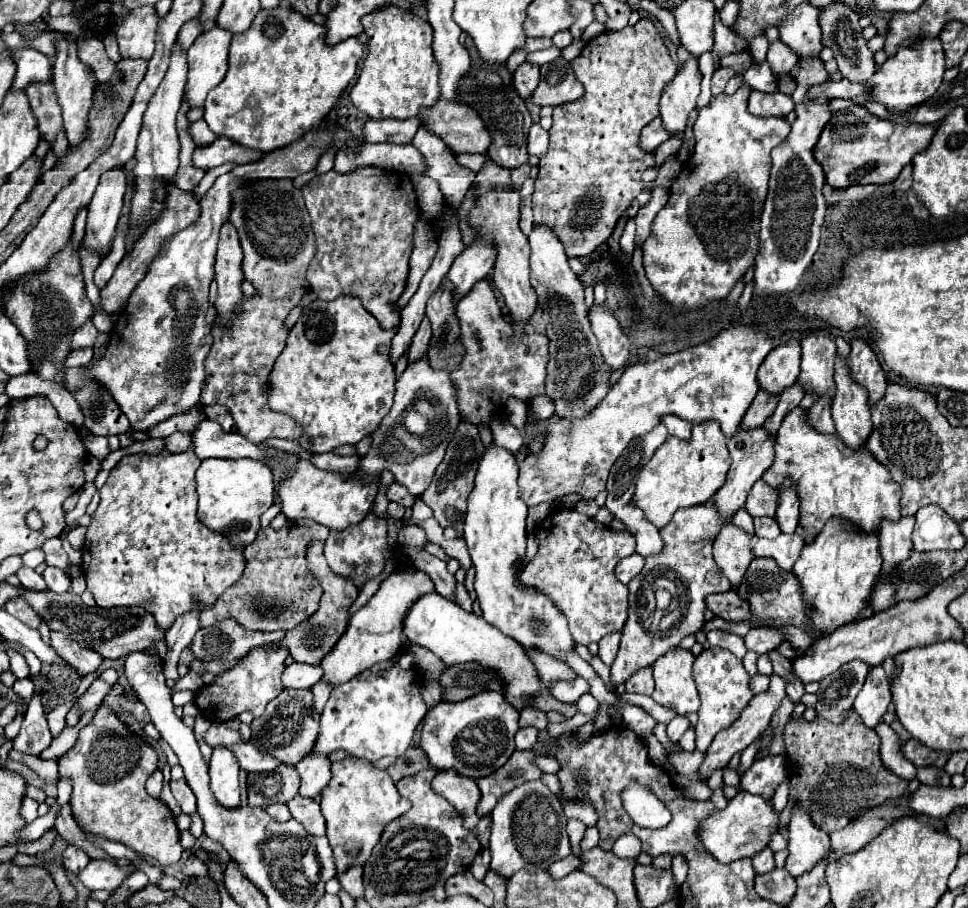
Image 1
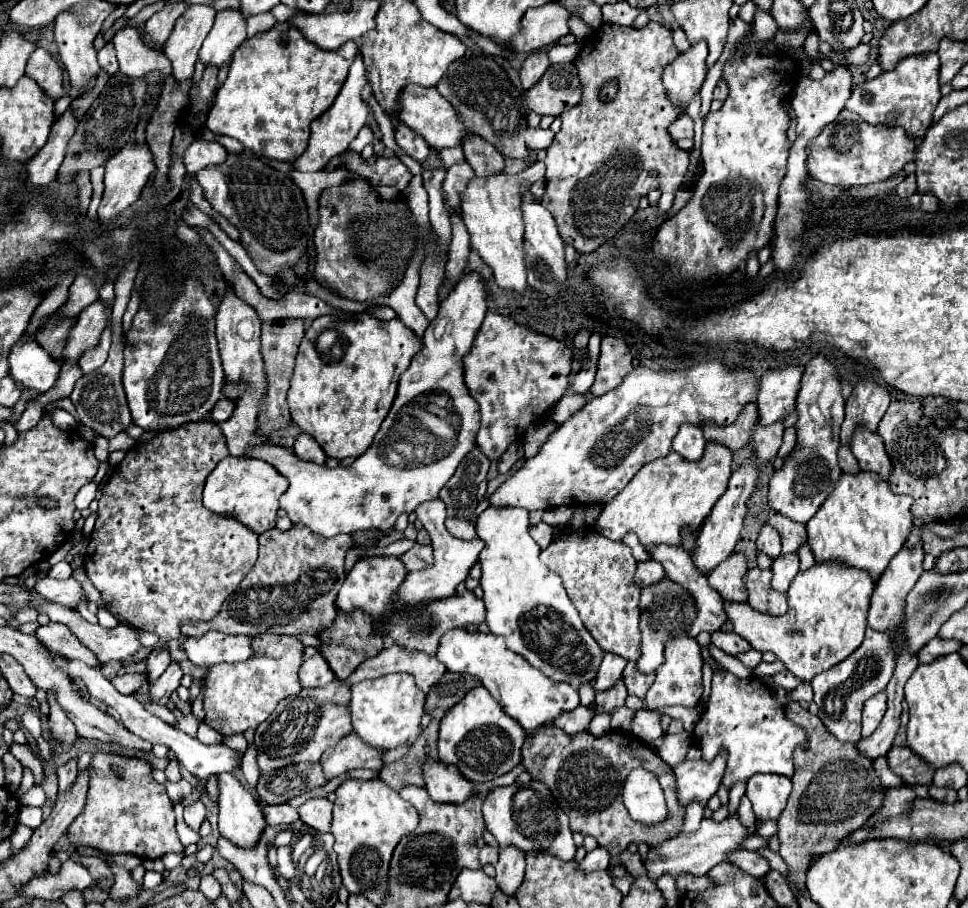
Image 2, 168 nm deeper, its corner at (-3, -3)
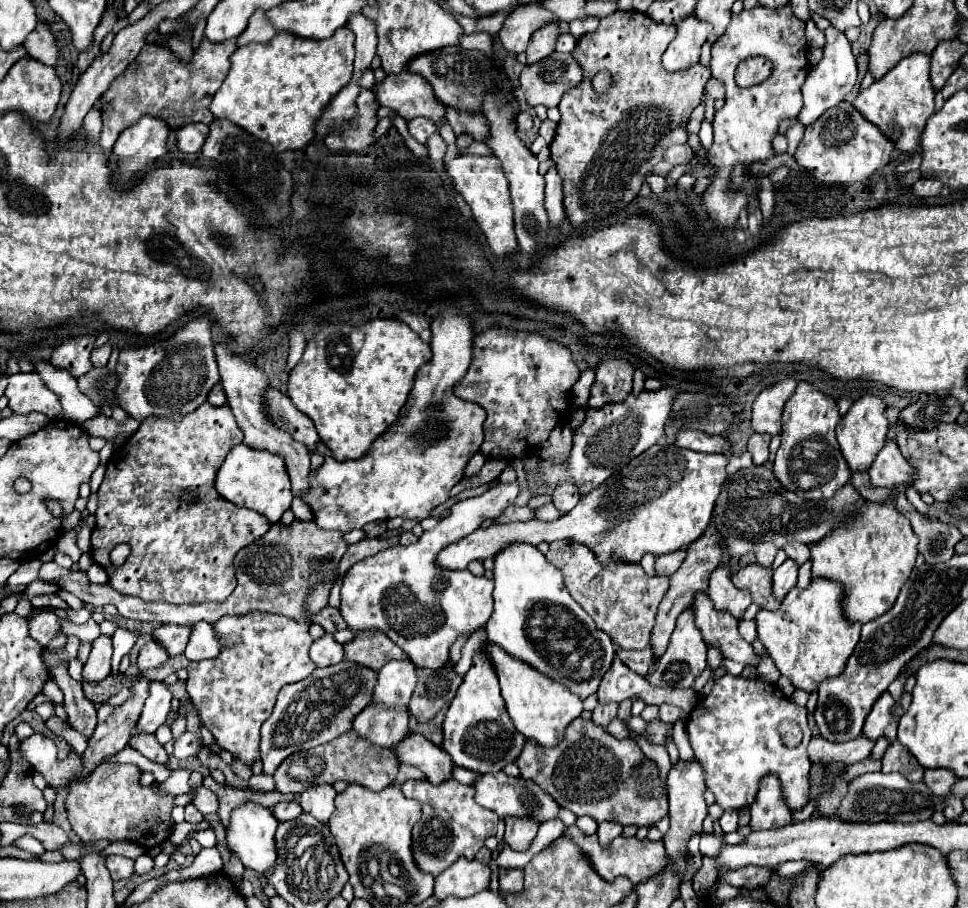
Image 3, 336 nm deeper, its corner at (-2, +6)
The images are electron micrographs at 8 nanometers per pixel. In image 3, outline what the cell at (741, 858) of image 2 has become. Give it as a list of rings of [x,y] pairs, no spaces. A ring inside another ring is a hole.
[[[701,834],[699,849],[703,856],[717,856],[719,848],[721,848],[721,836]]]

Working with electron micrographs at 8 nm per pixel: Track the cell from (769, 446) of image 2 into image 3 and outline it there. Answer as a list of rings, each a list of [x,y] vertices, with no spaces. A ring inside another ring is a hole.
[[[753,434],[749,438],[749,452],[753,456],[753,464],[763,464],[769,460],[769,442],[771,442],[771,436],[759,436],[759,434]]]

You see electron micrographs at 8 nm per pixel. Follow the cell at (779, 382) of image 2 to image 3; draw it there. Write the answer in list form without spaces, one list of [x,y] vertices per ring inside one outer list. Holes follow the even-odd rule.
[[[783,380],[763,390],[757,396],[757,400],[753,402],[753,418],[751,418],[753,432],[771,434],[771,436],[781,432],[781,414],[783,414],[785,402],[795,392],[795,386],[797,384],[793,380]]]

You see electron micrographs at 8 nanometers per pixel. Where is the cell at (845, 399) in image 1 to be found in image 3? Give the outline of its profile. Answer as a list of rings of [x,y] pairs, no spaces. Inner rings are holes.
[[[893,440],[885,442],[885,446],[877,454],[873,466],[869,468],[871,484],[883,486],[883,488],[893,488],[899,484],[911,486],[915,480],[913,474],[915,474],[915,468],[901,456],[901,452]]]

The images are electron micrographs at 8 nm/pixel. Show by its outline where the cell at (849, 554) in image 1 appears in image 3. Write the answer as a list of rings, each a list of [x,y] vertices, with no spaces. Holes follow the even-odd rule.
[[[819,578],[807,590],[793,588],[777,612],[761,610],[755,618],[757,634],[767,654],[791,684],[805,692],[817,692],[817,686],[827,678],[843,674],[849,656],[859,642],[861,624],[849,624],[841,612],[841,586]]]

